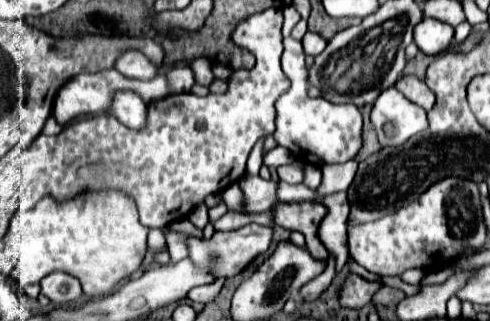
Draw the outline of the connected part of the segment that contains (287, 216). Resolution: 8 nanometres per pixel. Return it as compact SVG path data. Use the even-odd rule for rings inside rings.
M277 202L271 210L273 210L273 222L277 226L283 226L287 230L301 230L305 234L311 256L327 264L329 252L317 238L319 224L323 216L327 214L325 206L313 204L313 202L303 202L303 204L279 204Z

